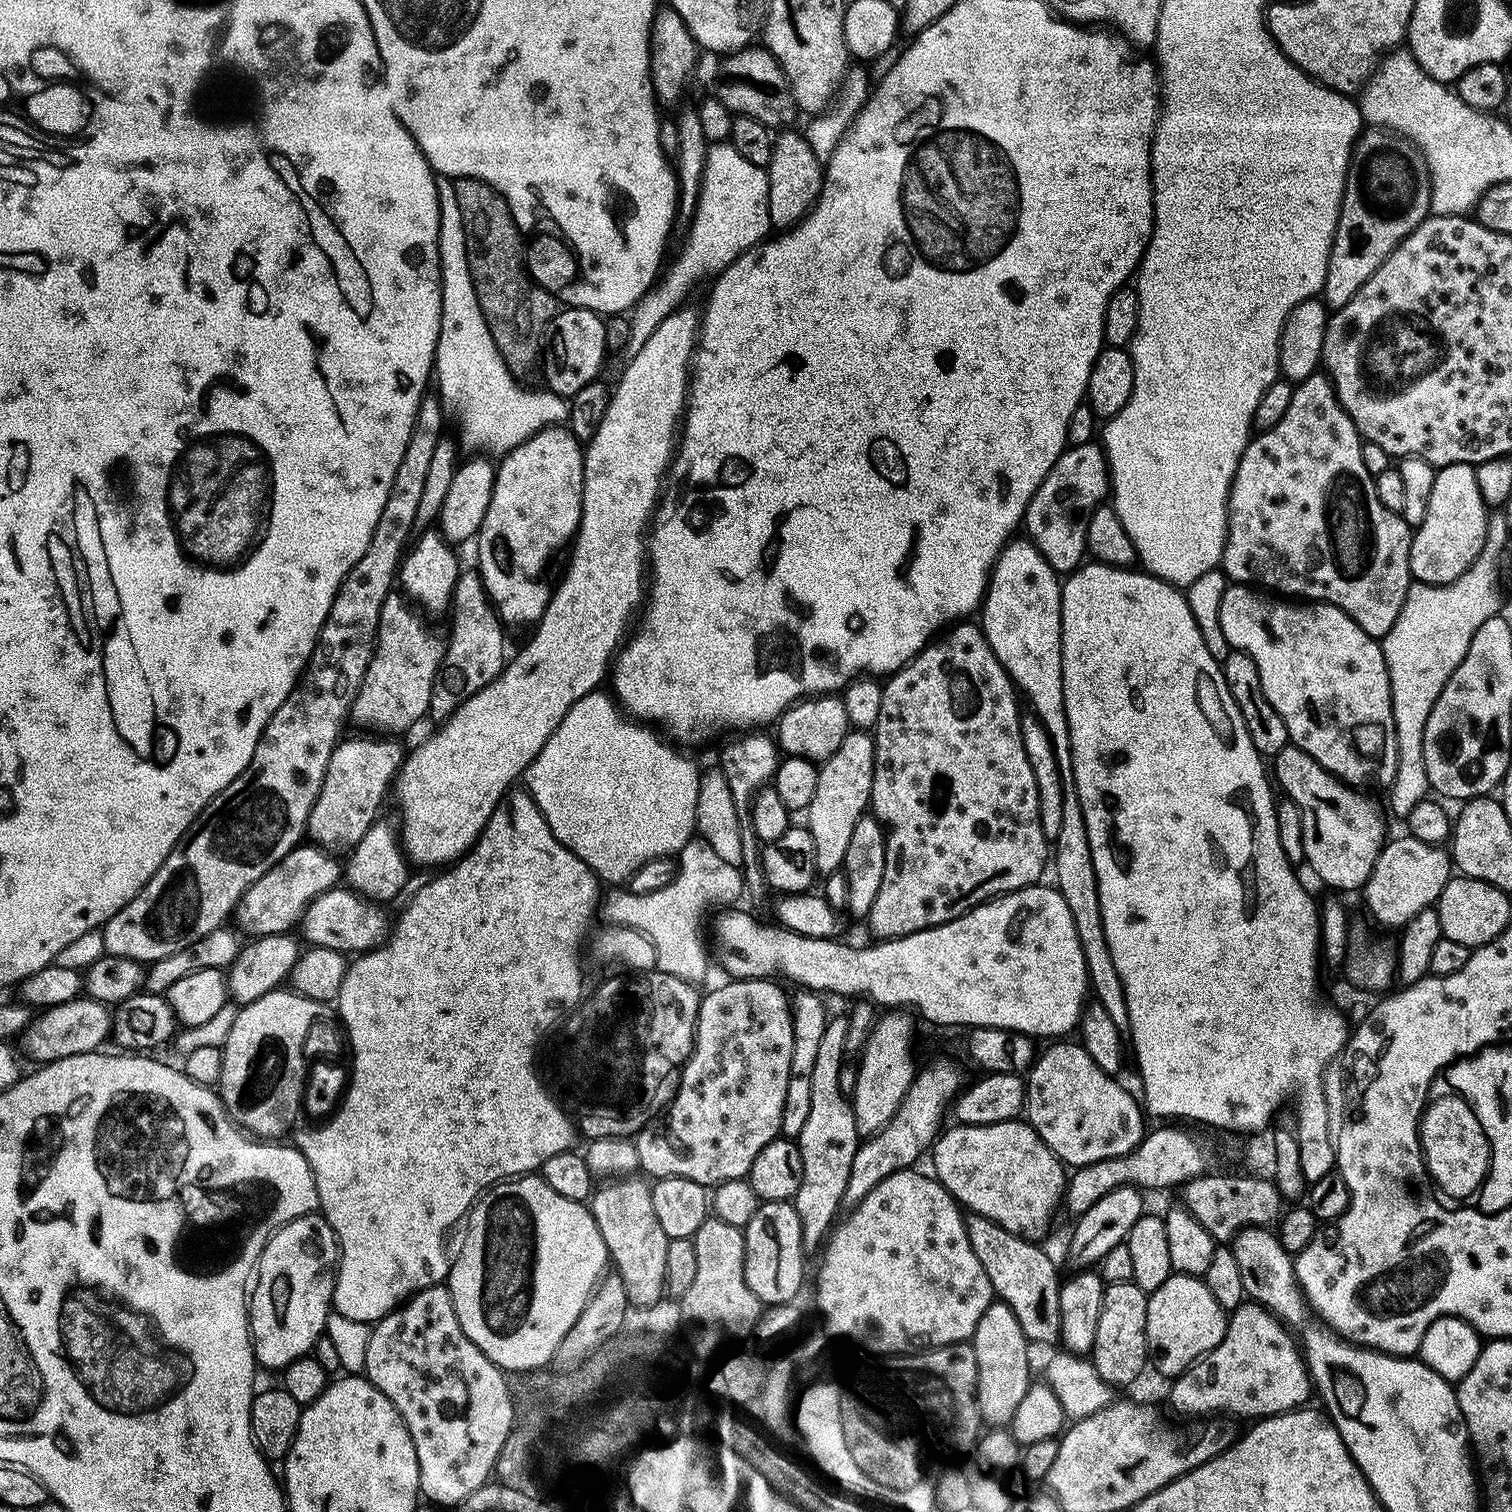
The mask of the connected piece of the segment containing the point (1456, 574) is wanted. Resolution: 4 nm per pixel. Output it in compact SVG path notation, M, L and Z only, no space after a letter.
M1471 464L1462 466L1446 466L1439 469L1434 482L1434 494L1430 496L1430 510L1426 512L1426 522L1415 529L1412 538L1412 553L1410 566L1412 567L1413 581L1422 584L1453 584L1474 562L1484 553L1488 541L1488 522L1490 506L1484 501L1480 483L1476 477L1477 469Z

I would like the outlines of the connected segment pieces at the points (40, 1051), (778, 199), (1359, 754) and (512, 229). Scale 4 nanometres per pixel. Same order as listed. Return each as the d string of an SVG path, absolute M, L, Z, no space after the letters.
M81 998L74 1002L66 1002L66 1006L54 1006L41 1011L40 1016L31 1021L19 1037L18 1048L25 1052L36 1066L57 1064L66 1058L90 1056L101 1051L104 1043L112 1040L113 1009L107 1004Z
M788 130L784 137L775 141L772 161L766 167L769 176L769 210L772 227L776 230L791 230L815 208L820 201L826 179L825 165L814 154L807 135L800 136L796 130Z
M1229 586L1226 590L1226 598L1222 598L1222 634L1226 634L1226 642L1230 642L1232 649L1237 652L1245 652L1250 658L1254 658L1254 662L1258 666L1258 674L1262 674L1262 690L1266 694L1270 706L1274 706L1274 710L1278 710L1278 714L1282 714L1282 718L1286 722L1289 741L1293 745L1299 747L1330 775L1336 776L1341 783L1352 789L1363 789L1363 784L1367 780L1373 780L1374 783L1385 784L1385 786L1394 784L1396 772L1399 769L1398 734L1394 726L1392 683L1381 641L1366 634L1366 630L1362 630L1362 626L1358 626L1358 622L1354 622L1346 613L1334 606L1315 602L1285 602L1283 599L1273 598L1263 591L1253 590L1248 586Z
M460 178L455 181L455 186L458 190L458 206L462 209L462 222L466 226L470 274L474 290L478 294L478 302L482 306L482 314L508 369L518 378L525 378L535 368L537 371L541 363L548 328L558 311L558 301L532 279L526 263L526 237L516 225L514 214L502 193L481 180Z

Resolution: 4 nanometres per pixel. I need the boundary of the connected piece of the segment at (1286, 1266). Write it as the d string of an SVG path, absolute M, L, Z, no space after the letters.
M1263 1227L1248 1228L1241 1232L1230 1247L1238 1266L1242 1269L1242 1286L1246 1286L1246 1297L1251 1303L1259 1304L1272 1313L1281 1324L1297 1330L1310 1317L1308 1301L1305 1300L1299 1284L1296 1283L1296 1265L1280 1245L1279 1235L1264 1232Z

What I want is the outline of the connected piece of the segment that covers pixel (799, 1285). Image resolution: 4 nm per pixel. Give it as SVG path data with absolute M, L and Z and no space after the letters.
M774 1200L761 1203L758 1214L743 1229L746 1242L746 1282L761 1305L775 1306L799 1301L804 1288L804 1224L795 1203Z

